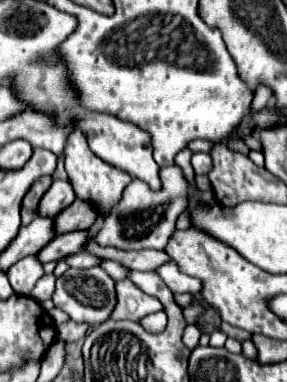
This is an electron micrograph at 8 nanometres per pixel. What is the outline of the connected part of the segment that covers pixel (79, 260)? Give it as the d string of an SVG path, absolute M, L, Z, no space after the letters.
M79 252L79 254L73 254L65 260L71 268L91 268L91 266L97 266L99 260L97 256L93 256L91 252Z

